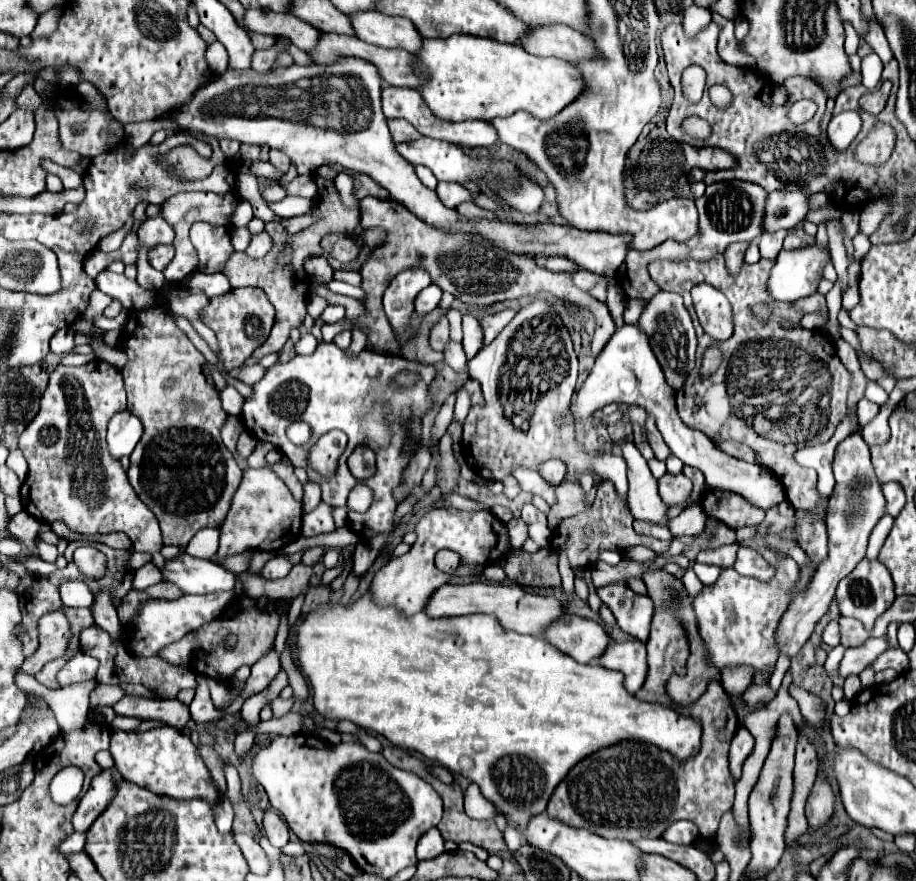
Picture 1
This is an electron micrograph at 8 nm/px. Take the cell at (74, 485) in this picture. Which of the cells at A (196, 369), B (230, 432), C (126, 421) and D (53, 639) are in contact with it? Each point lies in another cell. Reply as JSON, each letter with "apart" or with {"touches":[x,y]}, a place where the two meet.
{"A":{"touches":[124,388]},"B":"apart","C":{"touches":[106,436]},"D":"apart"}

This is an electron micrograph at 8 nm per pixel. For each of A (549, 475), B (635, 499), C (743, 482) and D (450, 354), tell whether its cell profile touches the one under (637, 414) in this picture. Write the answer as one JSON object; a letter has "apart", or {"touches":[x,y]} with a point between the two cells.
{"A":"apart","B":{"touches":[638,449]},"C":{"touches":[639,406]},"D":"apart"}

